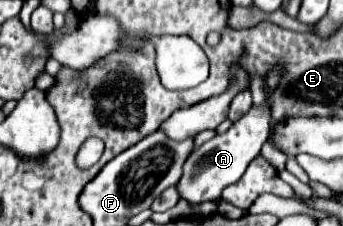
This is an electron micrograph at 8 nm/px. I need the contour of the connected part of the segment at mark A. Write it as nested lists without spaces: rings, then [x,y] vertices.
[[[266,101],[262,107],[252,107],[242,119],[232,123],[232,127],[226,133],[212,137],[186,159],[184,175],[178,181],[180,197],[190,203],[218,199],[224,187],[236,183],[244,175],[248,163],[254,157],[258,157],[268,137],[270,137],[270,103]]]

